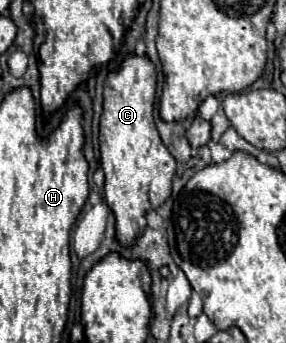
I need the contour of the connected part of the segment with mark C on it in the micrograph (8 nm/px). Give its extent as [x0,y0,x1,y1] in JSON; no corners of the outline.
[100,53,176,245]

